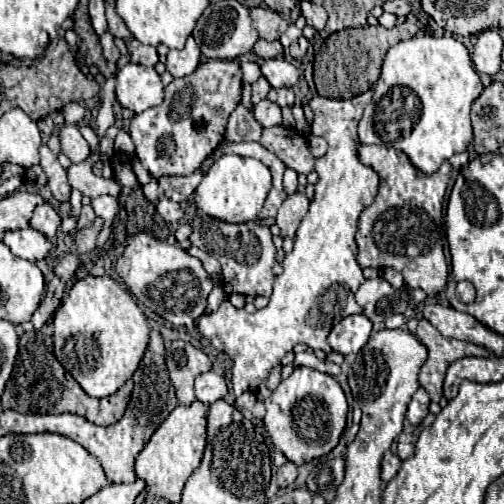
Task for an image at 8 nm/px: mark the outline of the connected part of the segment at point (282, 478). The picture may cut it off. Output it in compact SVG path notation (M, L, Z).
M288 461L286 464L278 468L276 476L279 487L287 487L297 478L298 468L293 462Z

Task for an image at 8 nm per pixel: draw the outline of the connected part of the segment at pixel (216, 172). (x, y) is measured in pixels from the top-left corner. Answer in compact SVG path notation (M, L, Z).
M221 156L219 160L215 160L215 164L209 168L201 184L197 186L195 206L211 218L241 224L257 220L257 214L263 208L269 190L271 190L271 172L263 162L243 156Z

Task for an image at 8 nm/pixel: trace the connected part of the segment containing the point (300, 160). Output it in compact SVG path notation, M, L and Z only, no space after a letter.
M285 126L263 128L259 144L271 150L287 168L297 170L297 174L309 174L313 170L313 154L309 152L307 140L299 136L297 130Z

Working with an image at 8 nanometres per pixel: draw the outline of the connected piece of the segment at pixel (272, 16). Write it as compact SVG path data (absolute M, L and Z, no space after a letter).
M251 8L251 18L253 26L259 32L259 38L263 40L279 40L289 26L289 22L283 16L269 8Z

